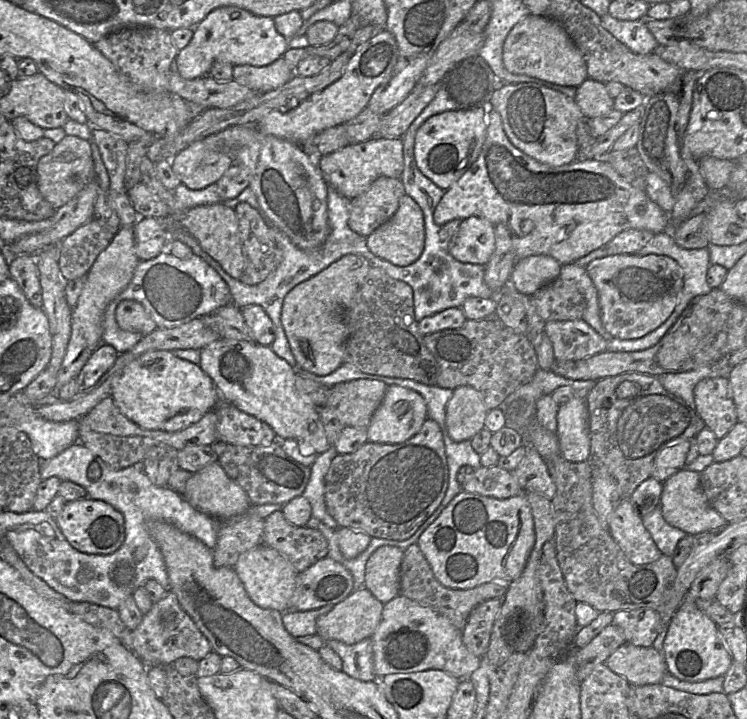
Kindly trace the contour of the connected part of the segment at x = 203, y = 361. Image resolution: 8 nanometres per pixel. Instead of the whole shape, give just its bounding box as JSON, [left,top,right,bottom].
[199,338,330,455]

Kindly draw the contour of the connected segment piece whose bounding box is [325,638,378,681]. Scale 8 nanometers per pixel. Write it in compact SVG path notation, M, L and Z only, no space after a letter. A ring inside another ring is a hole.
M371 638L348 645L337 640L328 640L329 646L342 660L342 671L361 681L374 681L378 678L373 668L373 645Z

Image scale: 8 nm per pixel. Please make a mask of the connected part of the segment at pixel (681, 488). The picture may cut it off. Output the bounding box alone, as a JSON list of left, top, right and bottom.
[661,469,728,535]

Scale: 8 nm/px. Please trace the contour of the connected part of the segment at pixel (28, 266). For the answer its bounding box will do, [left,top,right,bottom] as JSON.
[9,256,43,308]

